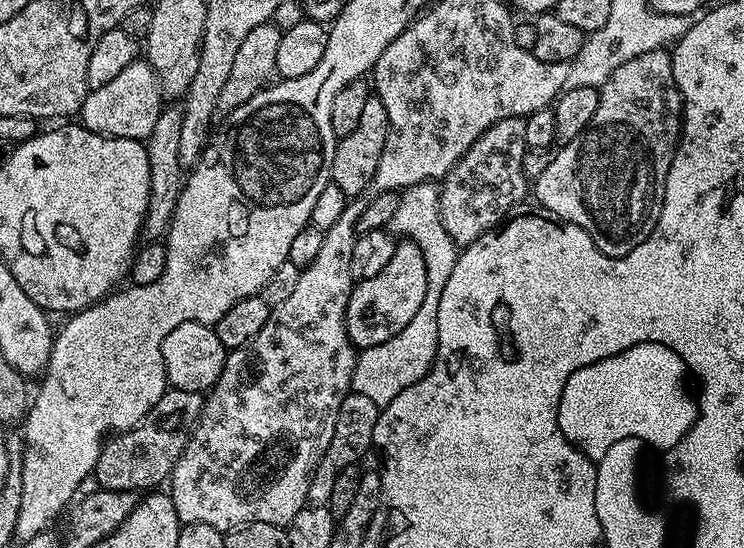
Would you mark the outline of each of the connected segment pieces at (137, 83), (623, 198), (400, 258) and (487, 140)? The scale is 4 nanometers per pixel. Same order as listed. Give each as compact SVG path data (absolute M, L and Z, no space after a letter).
M138 58L113 78L107 86L91 89L78 113L83 127L100 136L113 136L127 140L147 140L162 109L162 93L156 72L143 59Z
M656 48L652 52L642 54L638 58L630 58L630 62L622 62L622 66L618 66L618 70L614 70L614 74L610 74L610 78L607 82L600 85L598 91L600 101L598 102L593 118L573 141L555 149L550 166L546 166L546 170L542 170L542 174L534 181L534 196L536 192L536 200L541 204L537 205L545 213L555 216L558 220L565 220L571 224L582 226L582 230L586 230L590 234L594 246L602 254L611 257L625 256L626 254L630 254L630 250L634 250L634 246L646 242L646 238L651 234L654 226L658 222L660 211L662 210L662 202L664 201L666 174L670 170L672 155L676 153L676 143L680 141L682 101L680 98L680 90L674 82L671 51L665 50L664 48Z
M411 242L397 243L394 258L374 278L359 281L353 287L346 306L346 330L352 347L361 350L390 342L418 314L426 298L426 264L422 252Z
M521 117L502 118L481 134L478 142L444 175L439 185L441 224L457 246L482 238L515 209L512 207L527 192L529 195L530 181L524 174L525 138L526 126Z

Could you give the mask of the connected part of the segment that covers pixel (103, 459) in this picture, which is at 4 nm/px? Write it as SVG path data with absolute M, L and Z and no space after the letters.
M169 387L149 410L146 422L105 439L94 473L97 485L111 492L136 492L140 488L152 490L163 485L160 483L171 477L182 450L188 445L188 437L200 419L201 407L201 393Z

